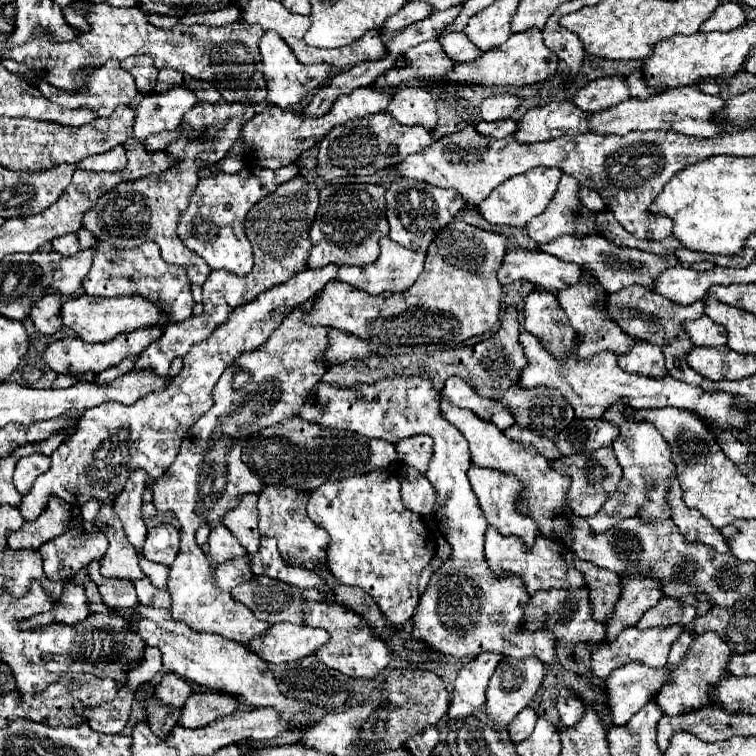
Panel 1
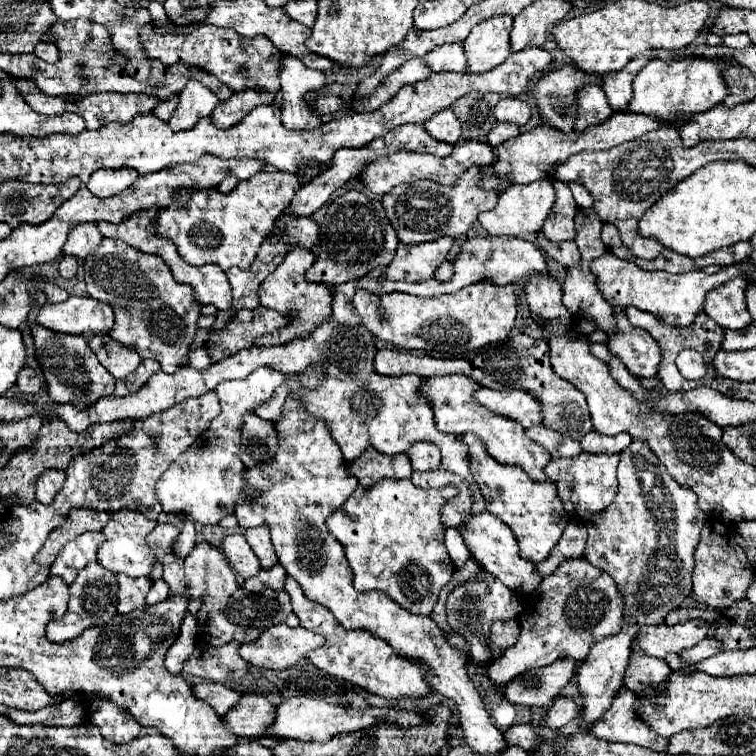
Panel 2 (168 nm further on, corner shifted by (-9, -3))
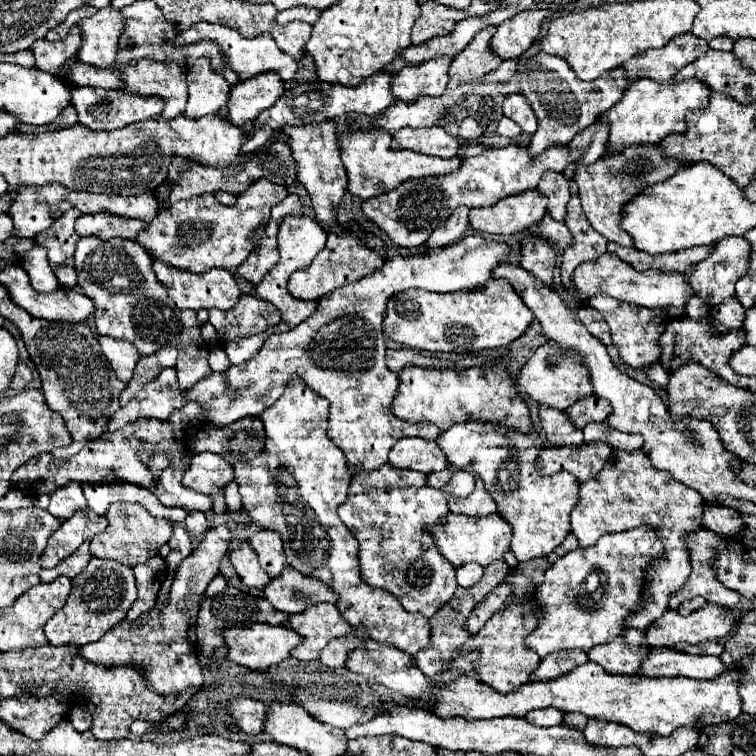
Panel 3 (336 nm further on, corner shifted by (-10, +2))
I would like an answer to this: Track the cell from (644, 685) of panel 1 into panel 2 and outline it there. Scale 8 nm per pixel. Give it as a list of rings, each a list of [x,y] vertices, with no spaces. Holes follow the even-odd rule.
[[[623,687],[617,691],[617,699],[613,699],[611,709],[591,727],[591,733],[605,741],[633,743],[653,751],[665,751],[667,739],[653,735],[653,731],[649,731],[649,727],[637,719],[637,703],[641,703],[641,695]]]

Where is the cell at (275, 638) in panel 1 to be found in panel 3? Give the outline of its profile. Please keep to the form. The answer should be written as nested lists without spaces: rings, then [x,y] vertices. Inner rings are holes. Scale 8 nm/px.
[[[254,624],[254,626],[234,626],[224,630],[224,646],[228,650],[228,660],[234,664],[252,668],[252,670],[268,670],[290,656],[290,652],[304,642],[300,634],[288,630],[284,626],[270,626],[270,624]]]

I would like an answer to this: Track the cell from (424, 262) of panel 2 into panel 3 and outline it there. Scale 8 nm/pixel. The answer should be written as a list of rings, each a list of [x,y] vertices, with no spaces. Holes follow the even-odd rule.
[[[460,206],[458,210],[454,210],[454,214],[442,226],[438,226],[438,230],[432,232],[430,240],[426,242],[426,248],[450,246],[464,236],[466,228],[468,228],[468,208]]]

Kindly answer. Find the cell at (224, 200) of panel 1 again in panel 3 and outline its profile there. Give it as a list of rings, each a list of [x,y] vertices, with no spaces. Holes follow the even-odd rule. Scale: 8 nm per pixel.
[[[262,178],[254,182],[244,194],[240,194],[238,204],[232,208],[218,204],[214,194],[180,200],[168,210],[162,210],[152,220],[152,224],[138,234],[136,240],[152,260],[162,260],[178,270],[194,274],[208,272],[212,268],[234,270],[248,258],[248,254],[256,246],[256,240],[262,236],[262,224],[266,224],[266,220],[270,218],[272,206],[276,206],[286,196],[288,192],[282,186],[266,182]]]

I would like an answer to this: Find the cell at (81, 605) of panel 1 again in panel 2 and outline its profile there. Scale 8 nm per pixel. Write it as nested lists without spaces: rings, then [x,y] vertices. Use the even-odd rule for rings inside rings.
[[[91,561],[81,573],[85,573],[85,581],[75,579],[71,583],[71,599],[69,599],[67,613],[61,619],[51,621],[47,625],[47,639],[53,643],[71,641],[71,639],[79,637],[87,627],[103,625],[117,613],[117,609],[115,609],[117,607],[117,581],[115,581],[113,573],[107,571],[105,567],[101,567],[97,561]]]

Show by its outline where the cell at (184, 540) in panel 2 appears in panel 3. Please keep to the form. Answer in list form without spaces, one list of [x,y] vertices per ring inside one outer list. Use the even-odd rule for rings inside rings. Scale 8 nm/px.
[[[190,512],[188,514],[188,518],[186,518],[186,530],[188,530],[190,536],[200,536],[202,532],[206,532],[210,528],[212,526],[210,526],[210,522],[208,522],[204,512]]]

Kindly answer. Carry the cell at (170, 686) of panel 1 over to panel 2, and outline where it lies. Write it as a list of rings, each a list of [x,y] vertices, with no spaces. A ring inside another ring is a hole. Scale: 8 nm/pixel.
[[[197,683],[193,685],[193,695],[197,695],[197,699],[201,701],[207,701],[217,711],[217,715],[223,717],[227,709],[237,703],[241,693],[233,691],[223,683]]]

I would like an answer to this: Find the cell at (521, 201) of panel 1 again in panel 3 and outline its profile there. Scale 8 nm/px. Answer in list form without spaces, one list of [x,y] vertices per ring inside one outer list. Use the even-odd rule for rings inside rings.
[[[538,190],[504,198],[490,208],[472,208],[470,226],[476,232],[508,236],[536,224],[546,214],[546,196]]]

